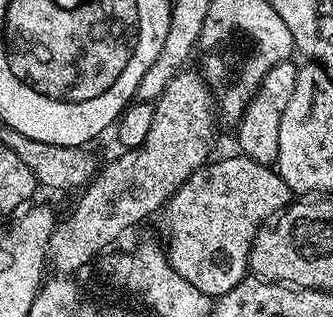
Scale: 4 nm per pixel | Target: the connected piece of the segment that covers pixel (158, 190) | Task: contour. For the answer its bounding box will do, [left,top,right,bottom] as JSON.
[48,68,216,276]

